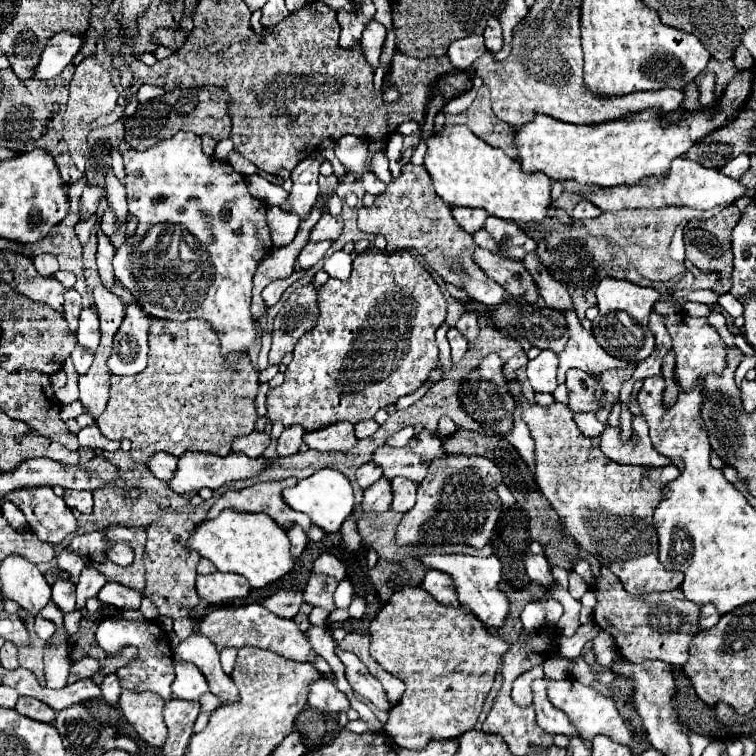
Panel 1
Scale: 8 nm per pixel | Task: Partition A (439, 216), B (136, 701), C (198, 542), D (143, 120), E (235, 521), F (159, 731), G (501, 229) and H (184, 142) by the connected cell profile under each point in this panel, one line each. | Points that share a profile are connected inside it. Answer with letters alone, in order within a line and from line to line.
A
B F
C E
D
G
H

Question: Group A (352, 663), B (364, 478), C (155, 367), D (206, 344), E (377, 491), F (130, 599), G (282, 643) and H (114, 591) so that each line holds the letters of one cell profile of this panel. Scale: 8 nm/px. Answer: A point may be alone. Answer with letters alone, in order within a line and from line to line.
A
B
C D
E
F H
G

